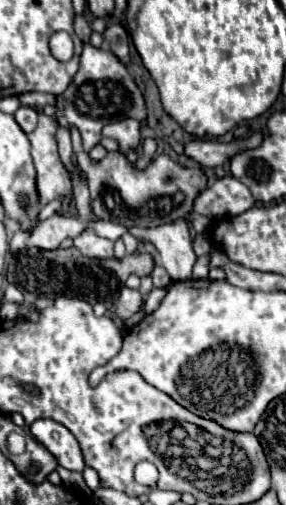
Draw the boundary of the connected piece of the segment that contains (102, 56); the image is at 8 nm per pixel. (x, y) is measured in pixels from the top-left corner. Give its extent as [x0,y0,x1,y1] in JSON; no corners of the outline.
[57,44,147,152]

